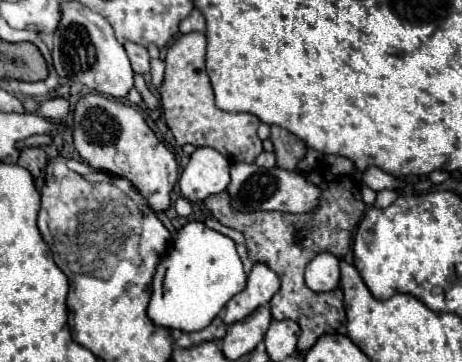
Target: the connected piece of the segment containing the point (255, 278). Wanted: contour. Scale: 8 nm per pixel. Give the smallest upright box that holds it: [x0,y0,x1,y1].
[222,262,280,324]

